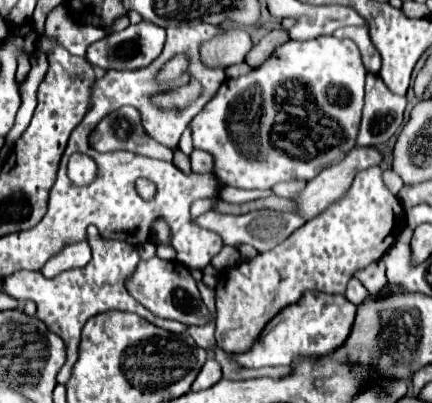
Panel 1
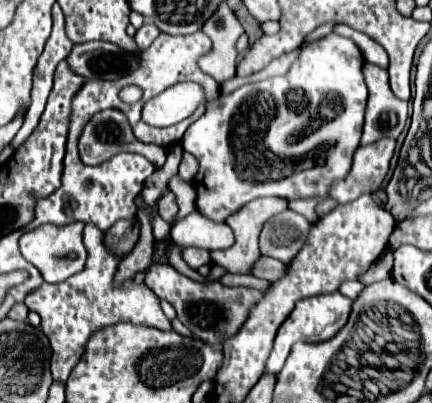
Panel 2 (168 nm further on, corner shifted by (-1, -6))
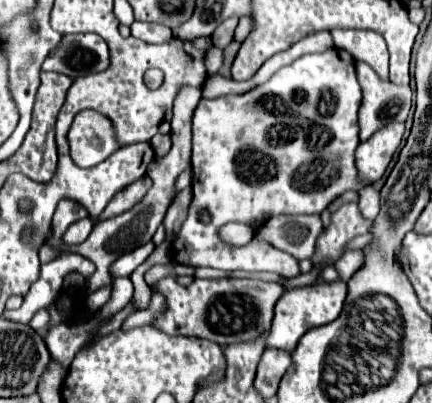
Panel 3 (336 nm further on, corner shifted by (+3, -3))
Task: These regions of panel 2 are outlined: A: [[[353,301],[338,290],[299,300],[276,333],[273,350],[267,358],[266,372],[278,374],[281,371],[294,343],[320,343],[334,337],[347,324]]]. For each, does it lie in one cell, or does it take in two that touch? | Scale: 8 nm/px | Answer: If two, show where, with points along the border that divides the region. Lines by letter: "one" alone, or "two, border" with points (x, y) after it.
A: one

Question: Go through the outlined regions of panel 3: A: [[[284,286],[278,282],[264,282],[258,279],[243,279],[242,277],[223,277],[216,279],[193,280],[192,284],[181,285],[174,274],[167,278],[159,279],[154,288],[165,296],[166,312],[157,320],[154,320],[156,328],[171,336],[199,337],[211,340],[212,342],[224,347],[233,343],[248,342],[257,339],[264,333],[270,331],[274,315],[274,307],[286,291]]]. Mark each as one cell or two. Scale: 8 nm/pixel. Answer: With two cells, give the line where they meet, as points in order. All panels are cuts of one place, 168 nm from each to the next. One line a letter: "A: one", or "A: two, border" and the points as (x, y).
A: one

